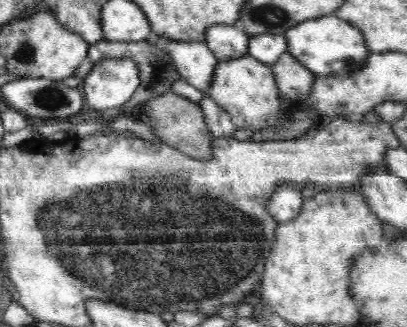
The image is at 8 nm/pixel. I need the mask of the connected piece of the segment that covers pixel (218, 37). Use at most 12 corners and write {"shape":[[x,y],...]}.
{"shape":[[233,25],[207,29],[205,42],[220,61],[248,53],[250,36]]}

